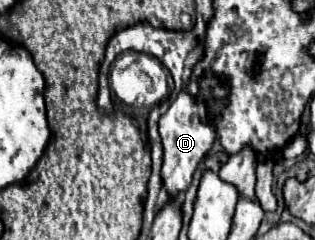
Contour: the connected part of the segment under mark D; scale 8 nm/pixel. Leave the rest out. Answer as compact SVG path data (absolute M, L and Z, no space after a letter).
M202 79L202 99L208 101L212 97L216 97L218 101L206 105L206 103L196 103L196 99L188 93L180 93L176 97L176 101L170 105L170 109L160 117L160 137L162 137L162 147L164 147L164 163L162 163L162 185L166 187L170 199L176 199L182 191L186 191L192 183L192 175L200 163L200 159L204 159L204 155L208 153L208 149L212 147L214 139L216 139L216 131L212 125L206 125L204 119L206 117L214 117L220 113L222 105L226 103L226 85L218 79Z

